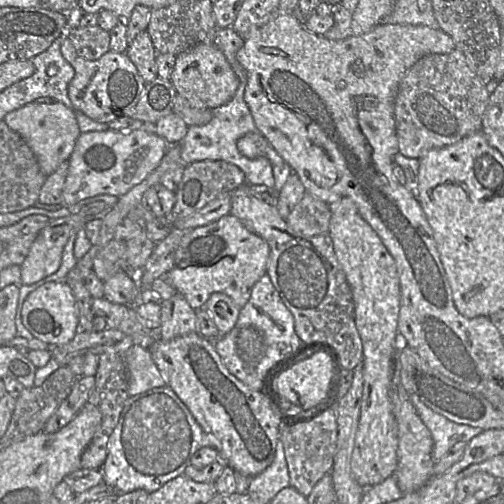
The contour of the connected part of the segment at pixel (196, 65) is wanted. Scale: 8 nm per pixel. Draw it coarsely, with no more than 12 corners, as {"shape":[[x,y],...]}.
{"shape":[[200,43],[170,81],[193,108],[228,103],[240,85],[224,53]]}

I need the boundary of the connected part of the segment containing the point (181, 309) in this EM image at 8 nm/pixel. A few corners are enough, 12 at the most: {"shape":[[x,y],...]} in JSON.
{"shape":[[176,293],[161,306],[162,340],[197,333],[196,310]]}

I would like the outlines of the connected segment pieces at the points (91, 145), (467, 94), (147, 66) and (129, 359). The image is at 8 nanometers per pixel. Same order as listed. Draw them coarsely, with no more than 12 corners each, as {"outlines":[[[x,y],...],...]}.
{"outlines":[[[142,130],[81,133],[61,205],[123,196],[169,144]],[[456,48],[428,54],[394,105],[420,160],[481,130],[490,93]],[[143,31],[126,55],[147,83],[157,75],[150,35]],[[149,349],[124,354],[128,394],[166,385]]]}

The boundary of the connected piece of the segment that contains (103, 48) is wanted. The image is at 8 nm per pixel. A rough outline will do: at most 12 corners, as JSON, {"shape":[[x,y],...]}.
{"shape":[[74,27],[68,39],[77,54],[95,61],[110,51],[110,33]]}

